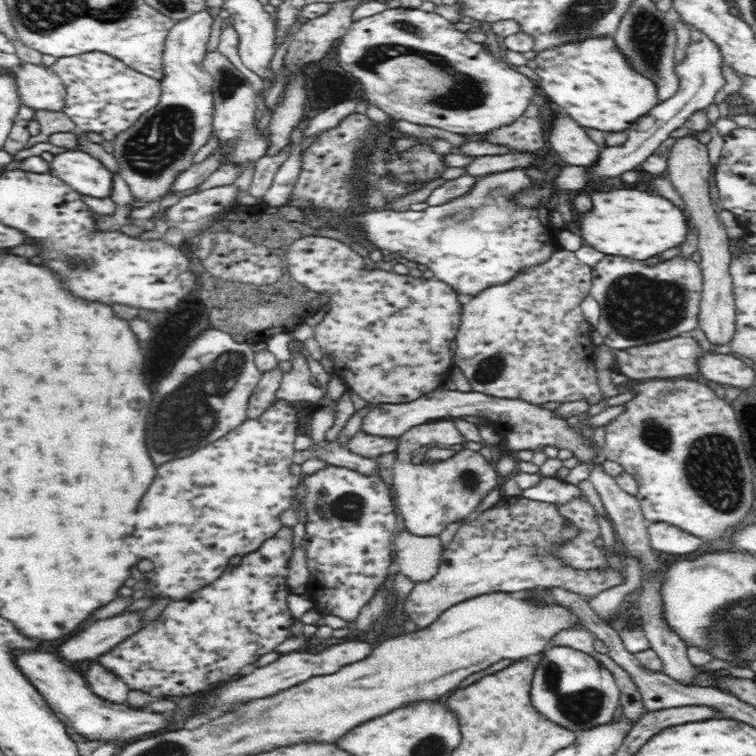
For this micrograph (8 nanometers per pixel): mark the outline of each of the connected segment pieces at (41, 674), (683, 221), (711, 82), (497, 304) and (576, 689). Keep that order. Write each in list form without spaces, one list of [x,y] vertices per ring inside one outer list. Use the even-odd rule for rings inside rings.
[[[14,649],[13,659],[18,670],[24,674],[29,684],[40,693],[46,705],[71,732],[82,735],[84,740],[116,741],[142,736],[168,728],[174,720],[164,714],[132,710],[124,704],[108,702],[94,694],[93,690],[77,672],[68,669],[54,654],[40,651]]]
[[[620,188],[604,194],[590,194],[592,212],[580,216],[580,236],[584,242],[604,254],[626,256],[634,260],[646,260],[670,248],[684,244],[691,230],[685,212],[663,195]]]
[[[692,28],[690,43],[686,48],[684,59],[675,64],[675,76],[679,80],[677,91],[672,95],[672,98],[659,102],[646,113],[646,116],[638,118],[630,128],[627,128],[626,144],[602,148],[602,152],[600,152],[600,174],[604,174],[604,178],[614,178],[614,176],[620,176],[622,172],[634,170],[648,156],[655,154],[656,148],[674,130],[684,126],[684,122],[694,111],[704,109],[712,104],[714,96],[718,94],[718,90],[725,83],[722,75],[722,63],[724,62],[724,57],[718,45],[704,32]]]
[[[562,250],[553,254],[547,262],[524,270],[512,282],[482,290],[462,304],[453,362],[468,379],[472,391],[496,398],[520,398],[532,404],[586,399],[591,405],[604,399],[596,383],[598,379],[591,340],[593,328],[586,322],[580,306],[591,288],[591,266],[578,260],[574,252]]]
[[[567,646],[548,647],[536,664],[532,704],[548,721],[570,731],[594,729],[609,724],[620,704],[620,689],[614,675],[599,660]]]

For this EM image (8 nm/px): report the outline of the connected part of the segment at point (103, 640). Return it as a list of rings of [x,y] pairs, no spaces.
[[[125,611],[108,618],[98,620],[76,638],[68,638],[60,644],[58,650],[62,656],[69,661],[82,662],[83,660],[96,660],[106,651],[112,650],[119,642],[140,630],[142,624],[142,611]]]

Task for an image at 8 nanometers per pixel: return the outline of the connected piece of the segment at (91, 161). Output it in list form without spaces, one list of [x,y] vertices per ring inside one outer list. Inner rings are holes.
[[[66,150],[53,156],[50,173],[77,194],[108,198],[112,194],[112,174],[102,162],[80,150]]]

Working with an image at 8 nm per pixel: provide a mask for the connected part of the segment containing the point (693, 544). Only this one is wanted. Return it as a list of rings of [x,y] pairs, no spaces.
[[[654,522],[647,524],[650,544],[653,550],[672,554],[672,556],[686,556],[704,546],[700,538],[692,537],[684,533],[677,526],[665,524],[665,522]]]

